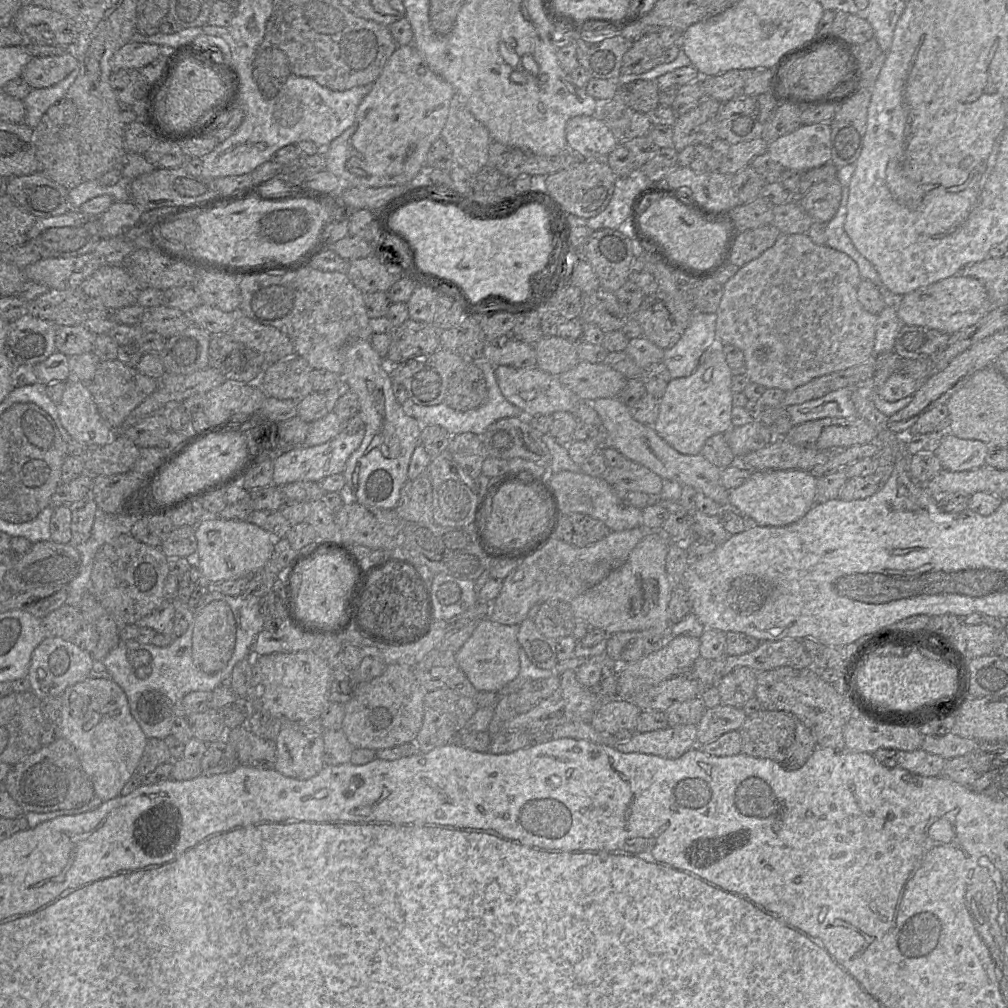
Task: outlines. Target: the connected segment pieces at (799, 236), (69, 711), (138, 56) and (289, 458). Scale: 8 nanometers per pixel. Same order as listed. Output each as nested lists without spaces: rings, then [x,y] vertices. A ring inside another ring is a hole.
[[[807,233],[781,234],[771,247],[757,258],[739,267],[738,271],[723,284],[723,296],[715,313],[717,344],[733,345],[743,352],[746,375],[751,382],[765,388],[779,388],[785,392],[794,390],[814,378],[859,365],[873,354],[877,324],[877,315],[866,311],[857,298],[857,289],[861,280],[856,262],[844,252],[828,245],[814,243]]]
[[[86,678],[85,680],[78,682],[70,687],[68,687],[61,695],[61,710],[59,716],[59,737],[68,740],[75,748],[78,757],[80,759],[82,768],[87,776],[90,778],[92,785],[94,787],[95,795],[102,799],[103,801],[108,801],[120,795],[121,790],[128,782],[128,780],[135,774],[139,761],[144,752],[148,738],[142,731],[141,727],[134,719],[131,714],[127,696],[123,689],[114,682],[111,678]]]
[[[129,42],[113,57],[114,70],[142,70],[162,54],[161,47],[155,44]]]
[[[344,430],[330,441],[316,446],[283,447],[281,445],[275,452],[276,457],[273,460],[272,485],[282,487],[294,482],[319,482],[325,477],[343,473],[348,458],[361,445],[364,435],[365,430],[360,430],[356,434],[349,434]]]

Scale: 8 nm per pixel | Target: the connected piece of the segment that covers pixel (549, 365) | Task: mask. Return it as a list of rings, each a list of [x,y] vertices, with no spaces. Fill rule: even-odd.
[[[542,336],[534,344],[536,366],[554,375],[568,371],[579,362],[577,344],[560,336]]]

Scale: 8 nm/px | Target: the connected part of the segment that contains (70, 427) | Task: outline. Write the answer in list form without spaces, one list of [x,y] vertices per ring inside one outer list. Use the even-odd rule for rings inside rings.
[[[72,377],[65,384],[57,412],[66,431],[88,448],[109,443],[116,431],[99,413],[88,385]]]

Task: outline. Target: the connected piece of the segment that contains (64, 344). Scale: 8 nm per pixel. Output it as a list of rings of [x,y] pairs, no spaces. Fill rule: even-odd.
[[[85,325],[57,328],[56,351],[69,356],[93,352],[96,335]]]

